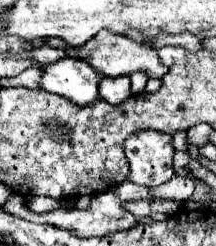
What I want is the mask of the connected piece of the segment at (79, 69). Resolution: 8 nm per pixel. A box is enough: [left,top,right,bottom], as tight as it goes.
[41,58,99,106]

